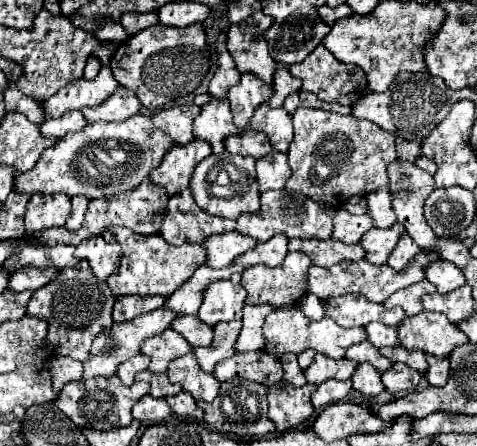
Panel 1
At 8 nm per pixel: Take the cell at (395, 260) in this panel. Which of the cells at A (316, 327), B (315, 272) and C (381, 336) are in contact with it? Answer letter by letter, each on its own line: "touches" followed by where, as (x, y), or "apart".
A: apart
B: touches (405, 265)
C: apart

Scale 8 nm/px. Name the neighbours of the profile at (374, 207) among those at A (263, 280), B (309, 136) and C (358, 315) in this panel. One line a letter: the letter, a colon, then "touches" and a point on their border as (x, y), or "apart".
A: apart
B: touches (375, 190)
C: apart

